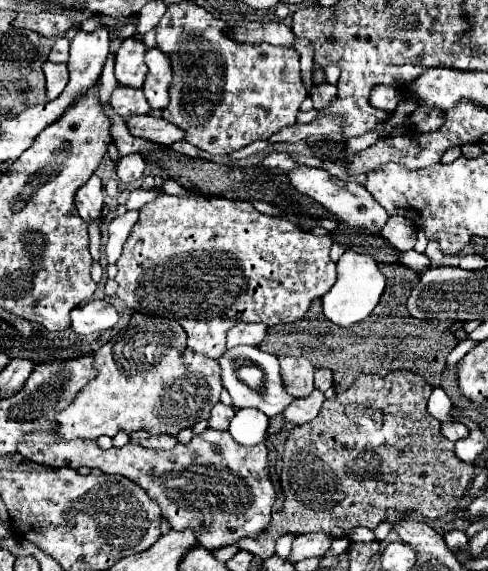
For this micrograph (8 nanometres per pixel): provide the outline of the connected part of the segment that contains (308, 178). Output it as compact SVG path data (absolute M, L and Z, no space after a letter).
M271 153L265 159L261 159L261 167L281 169L285 173L287 181L299 193L313 197L317 203L321 203L329 213L333 213L337 219L345 221L349 227L359 227L365 233L379 233L389 219L389 213L383 207L379 207L379 203L371 197L371 193L363 185L359 185L355 181L341 181L341 179L329 175L325 169L303 165L291 153Z

